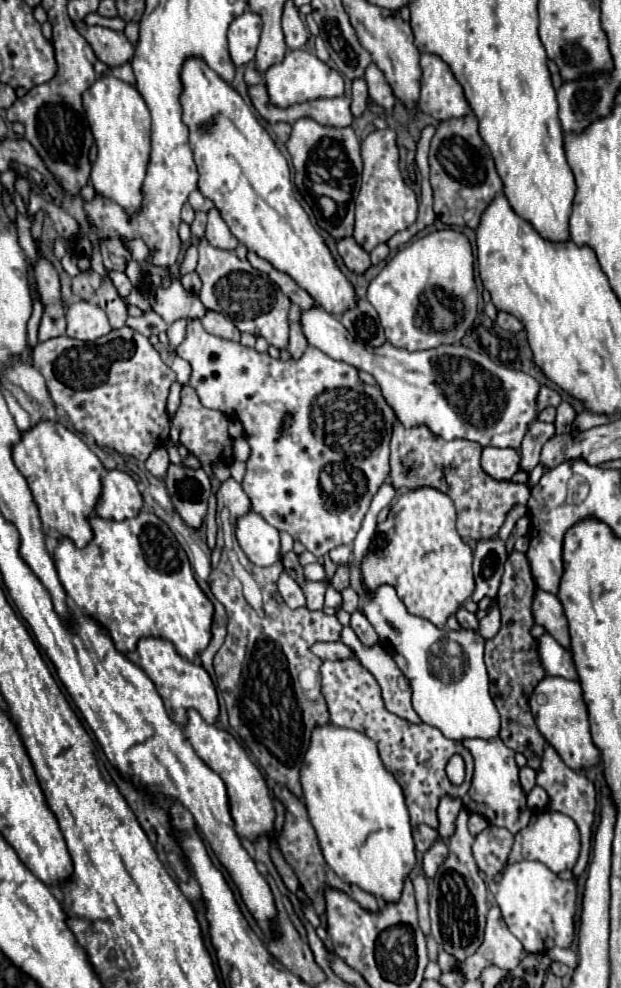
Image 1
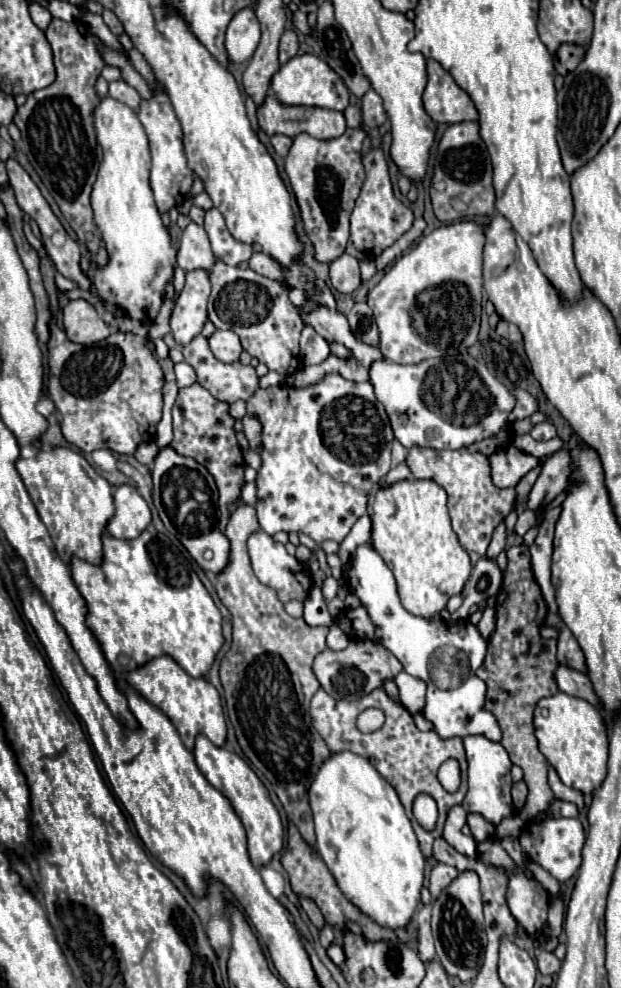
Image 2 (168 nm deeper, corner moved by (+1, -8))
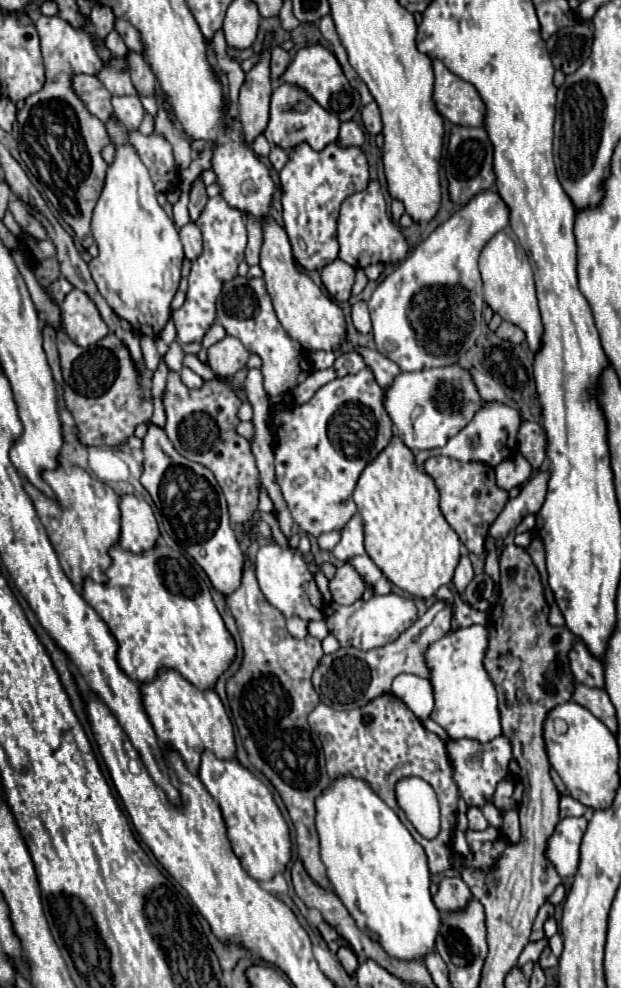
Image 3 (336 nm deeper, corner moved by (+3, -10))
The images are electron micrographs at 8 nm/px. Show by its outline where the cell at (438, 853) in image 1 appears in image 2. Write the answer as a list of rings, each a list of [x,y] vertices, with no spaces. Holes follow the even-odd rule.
[[[438,863],[432,873],[430,873],[430,893],[432,893],[432,901],[458,877],[458,871],[450,865],[444,865],[444,863]]]

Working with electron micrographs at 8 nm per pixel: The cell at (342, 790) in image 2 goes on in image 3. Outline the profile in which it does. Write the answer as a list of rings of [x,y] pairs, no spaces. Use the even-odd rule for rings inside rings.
[[[354,775],[330,781],[316,799],[320,857],[334,893],[358,927],[398,959],[422,959],[434,949],[440,911],[430,897],[426,853],[382,797]]]

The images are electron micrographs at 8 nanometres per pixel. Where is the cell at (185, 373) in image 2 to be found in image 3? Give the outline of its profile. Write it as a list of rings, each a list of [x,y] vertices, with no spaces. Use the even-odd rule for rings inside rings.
[[[182,367],[182,371],[180,371],[180,377],[182,377],[182,383],[186,385],[186,387],[190,387],[190,389],[198,389],[204,381],[202,381],[202,377],[198,377],[192,369],[188,369],[188,367]]]

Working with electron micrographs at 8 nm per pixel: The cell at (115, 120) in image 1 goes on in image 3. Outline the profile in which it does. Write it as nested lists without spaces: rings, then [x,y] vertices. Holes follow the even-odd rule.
[[[110,117],[104,125],[116,153],[92,215],[92,235],[100,253],[90,261],[90,273],[100,295],[138,335],[156,337],[170,317],[170,301],[178,289],[184,261],[182,243],[174,221],[156,201],[154,183],[130,143],[128,129],[118,117]]]

